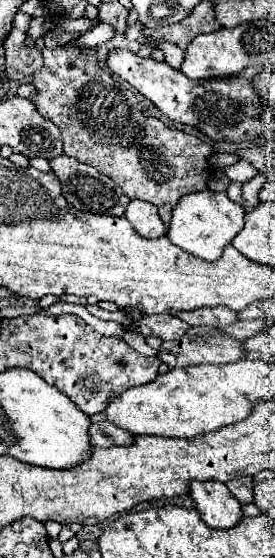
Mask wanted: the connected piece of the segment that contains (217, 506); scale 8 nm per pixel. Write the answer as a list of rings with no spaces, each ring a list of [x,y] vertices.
[[[191,480],[189,496],[193,498],[201,518],[211,528],[221,528],[221,530],[231,528],[243,516],[239,500],[227,490],[225,484],[217,480],[207,480],[207,482]]]

